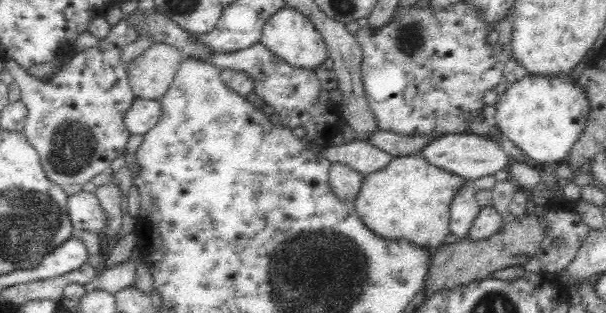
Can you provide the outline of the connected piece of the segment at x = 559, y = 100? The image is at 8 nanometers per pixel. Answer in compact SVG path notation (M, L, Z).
M526 75L508 85L494 106L495 109L489 111L498 132L521 150L528 160L544 166L566 162L568 153L586 124L589 109L582 86L562 75L546 78Z

